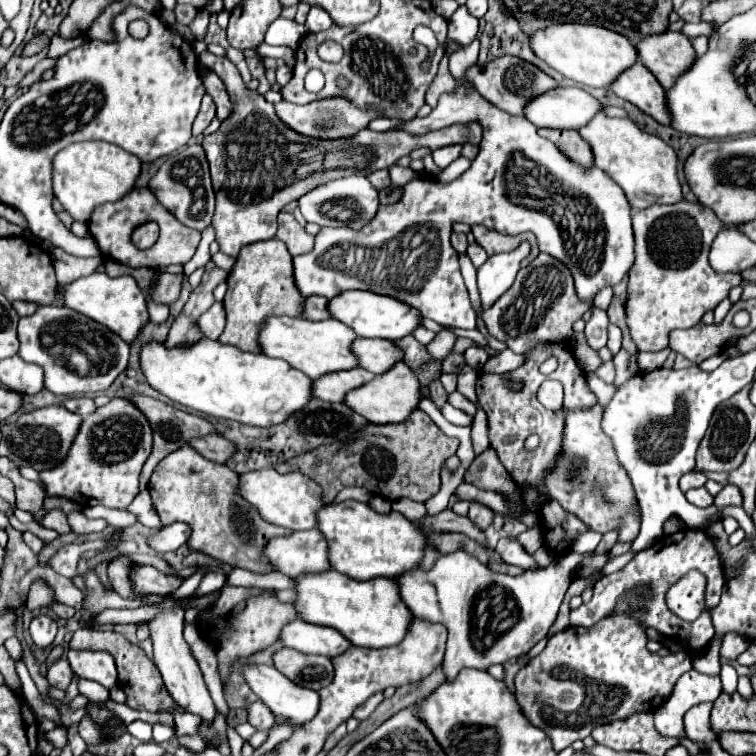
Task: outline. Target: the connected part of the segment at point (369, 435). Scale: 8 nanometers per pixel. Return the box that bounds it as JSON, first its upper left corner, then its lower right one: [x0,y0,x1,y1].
[275,410,457,504]

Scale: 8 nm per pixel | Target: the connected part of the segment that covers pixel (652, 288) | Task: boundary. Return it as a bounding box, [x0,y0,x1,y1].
[625,200,741,350]

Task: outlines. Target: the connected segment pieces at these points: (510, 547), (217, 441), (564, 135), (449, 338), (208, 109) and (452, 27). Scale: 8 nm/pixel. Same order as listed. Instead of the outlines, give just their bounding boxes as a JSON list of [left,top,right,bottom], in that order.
[[495,538,535,570],[191,436,235,464],[539,128,593,168],[427,330,457,360],[193,94,215,136],[449,6,477,46]]

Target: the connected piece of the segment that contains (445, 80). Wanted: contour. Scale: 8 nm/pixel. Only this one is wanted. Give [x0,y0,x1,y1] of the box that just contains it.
[427,42,462,108]

